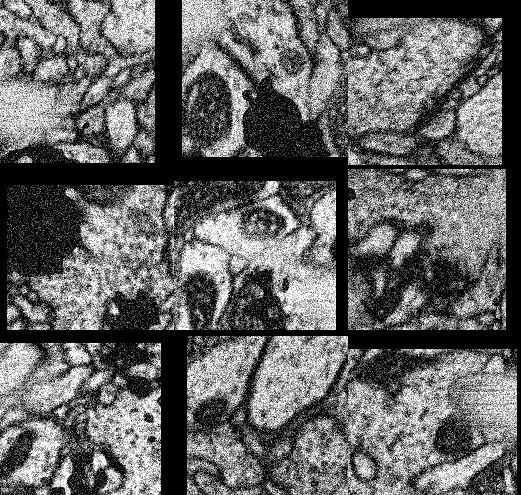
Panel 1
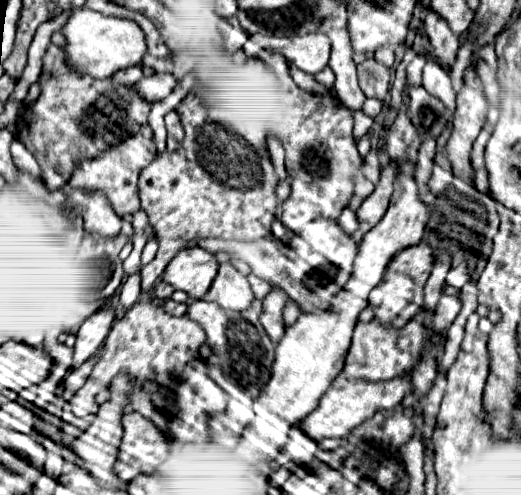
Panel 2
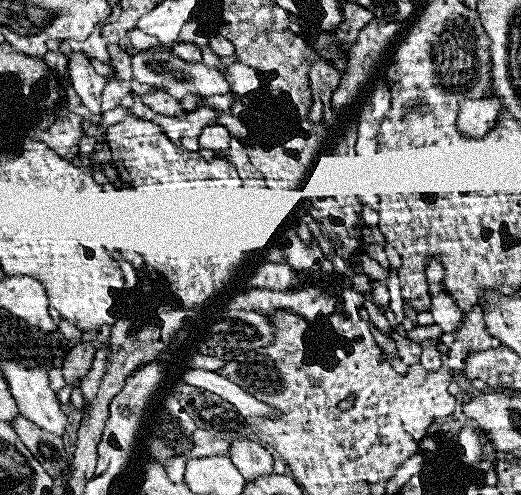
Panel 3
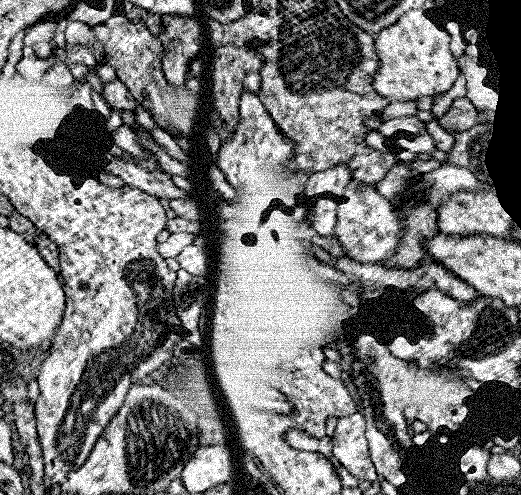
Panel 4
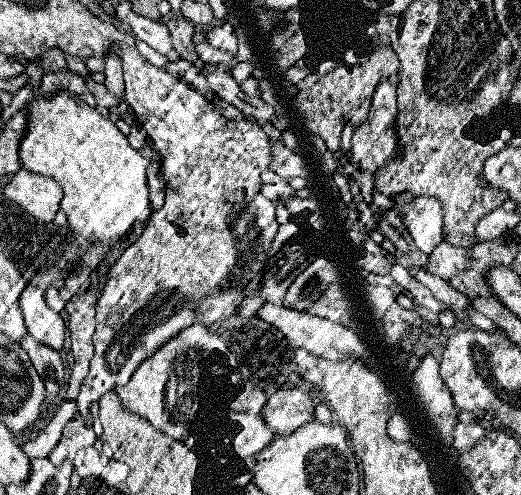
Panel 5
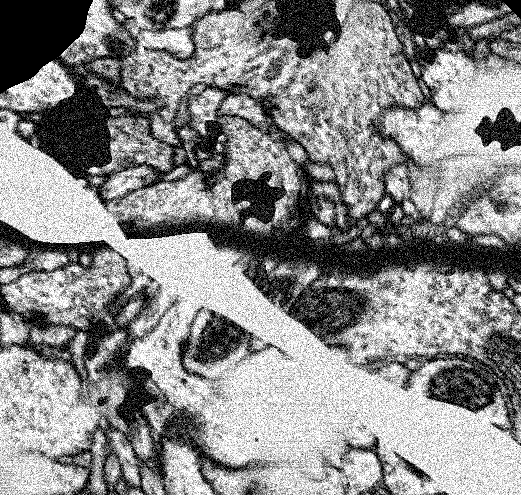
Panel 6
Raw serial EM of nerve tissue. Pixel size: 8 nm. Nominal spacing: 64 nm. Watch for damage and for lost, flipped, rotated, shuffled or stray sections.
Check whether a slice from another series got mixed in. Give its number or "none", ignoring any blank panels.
2

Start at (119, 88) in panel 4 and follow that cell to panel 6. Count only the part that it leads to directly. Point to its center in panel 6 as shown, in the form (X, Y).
(117, 186)

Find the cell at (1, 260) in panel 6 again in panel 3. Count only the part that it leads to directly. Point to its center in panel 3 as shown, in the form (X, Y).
(164, 104)

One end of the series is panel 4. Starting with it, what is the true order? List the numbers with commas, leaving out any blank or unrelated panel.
4, 5, 1, 3, 6

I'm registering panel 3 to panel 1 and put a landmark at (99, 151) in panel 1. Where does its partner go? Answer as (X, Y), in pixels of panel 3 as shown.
(111, 123)

